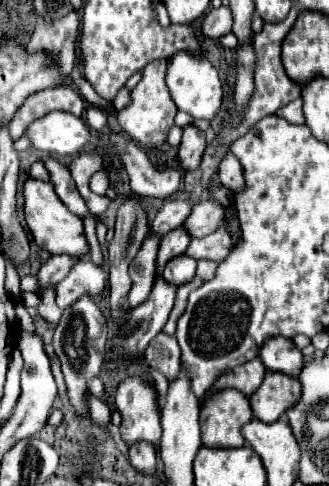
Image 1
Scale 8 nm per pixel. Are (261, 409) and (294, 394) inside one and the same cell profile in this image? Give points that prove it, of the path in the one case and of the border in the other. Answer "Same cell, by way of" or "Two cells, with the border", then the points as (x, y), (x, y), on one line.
Same cell, by way of (279, 404)

